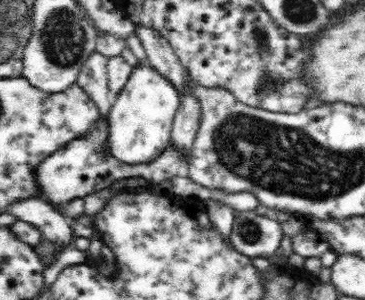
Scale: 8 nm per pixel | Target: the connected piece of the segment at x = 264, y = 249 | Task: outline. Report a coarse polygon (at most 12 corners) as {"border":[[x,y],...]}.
{"border":[[241,211],[232,247],[272,257],[284,237],[277,219]]}

